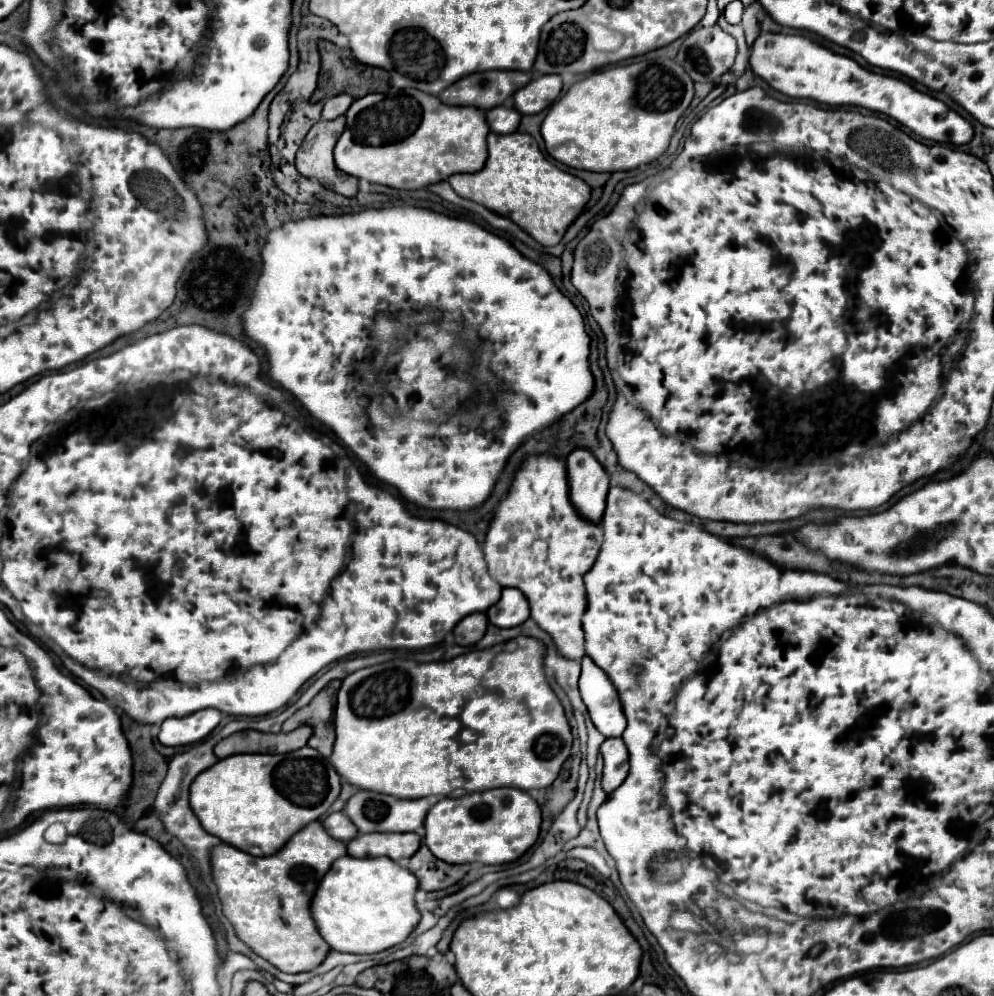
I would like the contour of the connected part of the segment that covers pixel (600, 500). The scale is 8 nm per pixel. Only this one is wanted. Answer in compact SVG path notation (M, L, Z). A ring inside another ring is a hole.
M576 448L566 458L570 476L570 496L584 518L600 522L606 508L610 478L604 466L588 448Z

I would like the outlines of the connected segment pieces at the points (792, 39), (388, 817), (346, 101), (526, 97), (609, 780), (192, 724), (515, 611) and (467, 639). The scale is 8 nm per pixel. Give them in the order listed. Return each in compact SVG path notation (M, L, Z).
M760 34L750 48L750 68L756 76L766 80L770 88L790 98L808 98L828 106L862 106L872 112L882 112L896 122L908 126L922 138L942 144L968 144L972 140L972 124L950 110L944 102L914 90L910 84L876 74L862 68L856 60L834 54L812 38L798 34Z
M358 790L346 804L344 814L356 824L358 832L366 834L366 832L404 832L404 830L392 830L392 828L420 828L424 824L426 812L430 810L430 804L426 802L426 798L420 800L398 800L386 794L378 794L378 792L364 792Z
M338 94L338 96L328 98L328 100L324 102L322 118L324 118L324 120L334 120L334 118L346 114L346 110L348 110L350 104L352 104L352 100L354 100L354 98L348 96L348 94Z
M558 74L538 76L528 86L520 88L514 98L514 108L520 114L538 114L548 108L562 92L562 78Z
M606 738L600 746L600 754L604 758L604 776L602 786L604 792L614 792L628 776L628 748L622 738Z
M198 710L188 718L168 718L162 722L158 740L164 746L188 746L204 740L222 720L218 710Z
M504 588L500 600L494 606L490 606L486 612L488 620L500 628L520 626L528 618L528 614L530 610L526 598L520 594L520 590L512 588Z
M482 612L470 614L470 616L462 618L456 624L456 628L454 628L454 640L456 640L456 644L460 644L460 646L472 646L472 644L476 644L484 636L486 626L488 626L488 620L486 620L486 616Z

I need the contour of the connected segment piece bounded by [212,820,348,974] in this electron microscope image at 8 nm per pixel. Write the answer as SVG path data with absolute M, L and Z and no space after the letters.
M318 820L294 834L274 856L254 858L230 844L216 846L216 850L212 850L212 874L218 884L224 914L234 924L236 934L258 956L266 958L282 972L298 974L320 966L330 946L316 928L310 902L334 860L346 854L346 844L328 836Z

